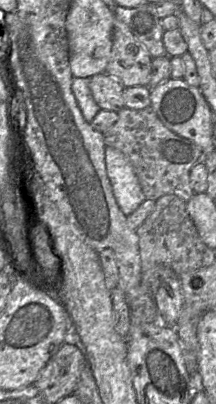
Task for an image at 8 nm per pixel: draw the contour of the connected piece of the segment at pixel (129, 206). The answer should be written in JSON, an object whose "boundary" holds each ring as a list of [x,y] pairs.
{"boundary":[[[105,147],[105,163],[116,202],[128,216],[146,199],[138,177],[127,156],[114,147]]]}

